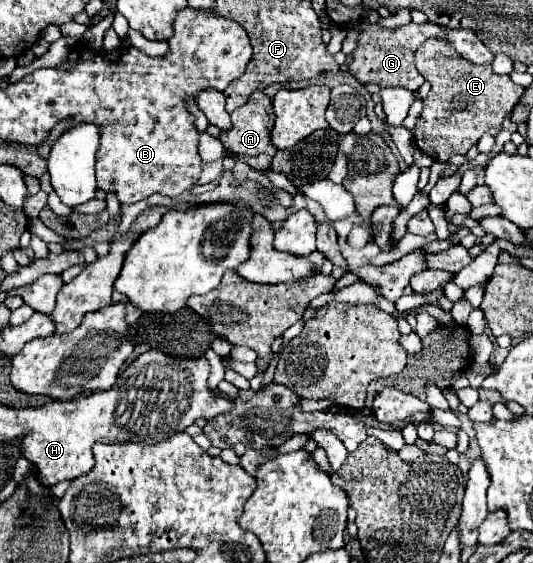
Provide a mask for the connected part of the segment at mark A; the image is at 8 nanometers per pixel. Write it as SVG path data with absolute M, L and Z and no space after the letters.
M255 90L241 108L231 112L231 122L233 126L229 130L221 130L219 140L223 142L223 146L233 154L233 158L247 162L251 168L267 170L271 164L271 158L277 152L277 148L271 144L271 130L275 124L273 100L263 90Z

